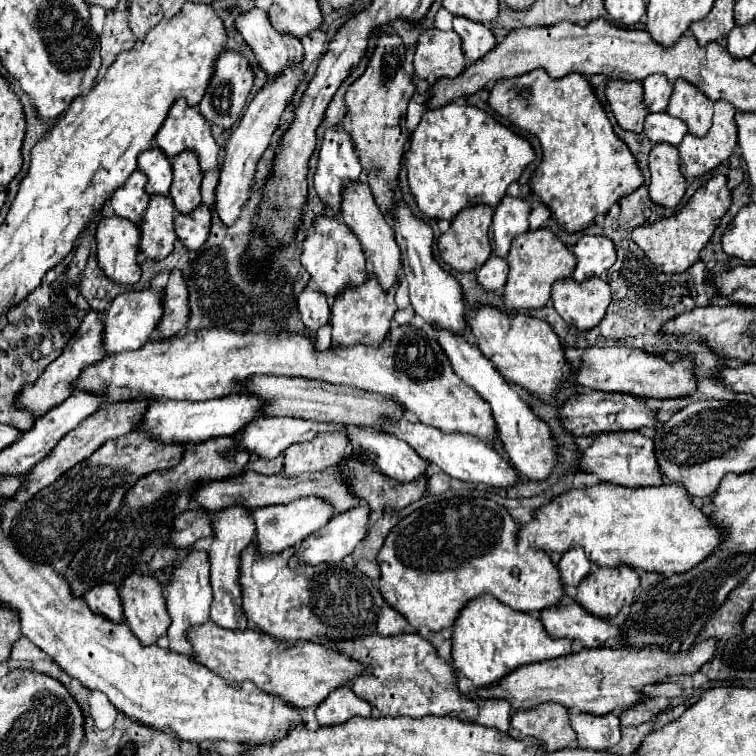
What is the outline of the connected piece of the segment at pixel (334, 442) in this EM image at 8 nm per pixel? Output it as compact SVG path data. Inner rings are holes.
M336 430L330 434L316 434L308 442L292 444L284 450L284 468L288 476L302 472L322 472L324 468L336 466L344 458L348 446L346 430Z

